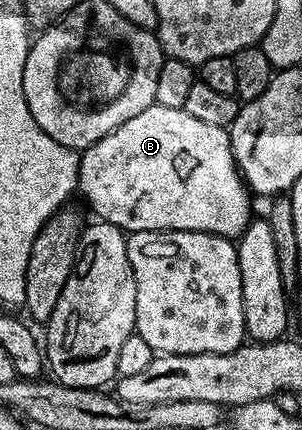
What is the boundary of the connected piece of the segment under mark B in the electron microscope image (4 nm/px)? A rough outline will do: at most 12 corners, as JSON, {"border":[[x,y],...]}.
{"border":[[157,103],[81,150],[77,192],[127,234],[237,239],[229,132]]}

